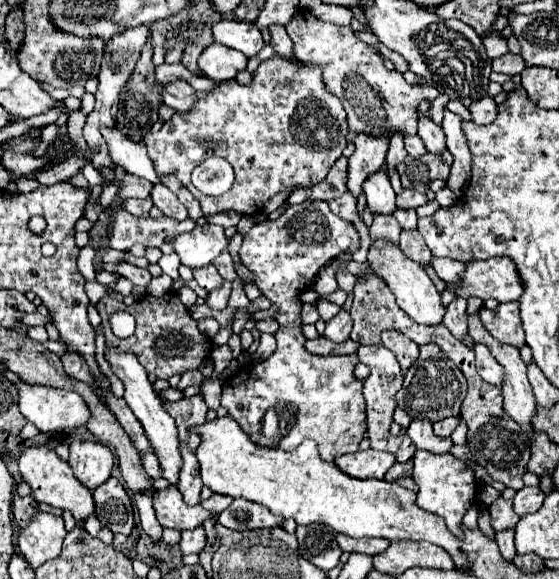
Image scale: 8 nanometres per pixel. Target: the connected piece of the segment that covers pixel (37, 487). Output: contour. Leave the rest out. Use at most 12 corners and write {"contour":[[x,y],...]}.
{"contour":[[24,448],[18,466],[34,500],[94,514],[90,490],[52,448]]}

